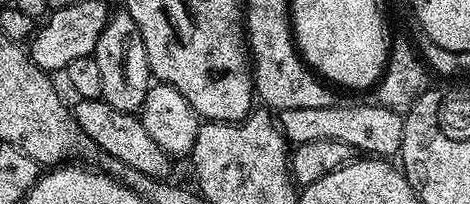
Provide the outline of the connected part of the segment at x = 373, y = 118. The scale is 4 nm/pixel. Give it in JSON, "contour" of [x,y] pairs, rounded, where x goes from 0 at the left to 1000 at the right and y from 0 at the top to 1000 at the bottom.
{"contour":[[[706,500],[702,520],[664,520],[657,539],[600,539],[591,554],[589,608],[602,652],[602,681],[621,711],[677,686],[734,696],[734,716],[743,716],[757,750],[779,755],[789,775],[847,770],[857,691],[857,569],[804,500]]]}

